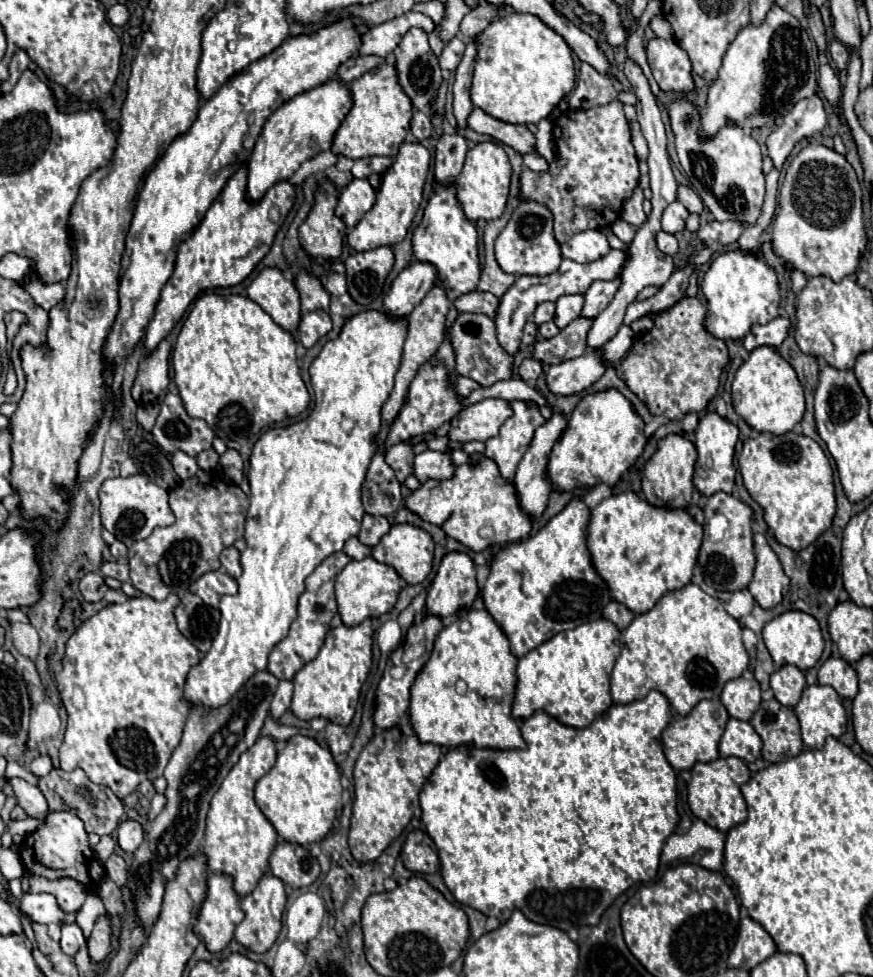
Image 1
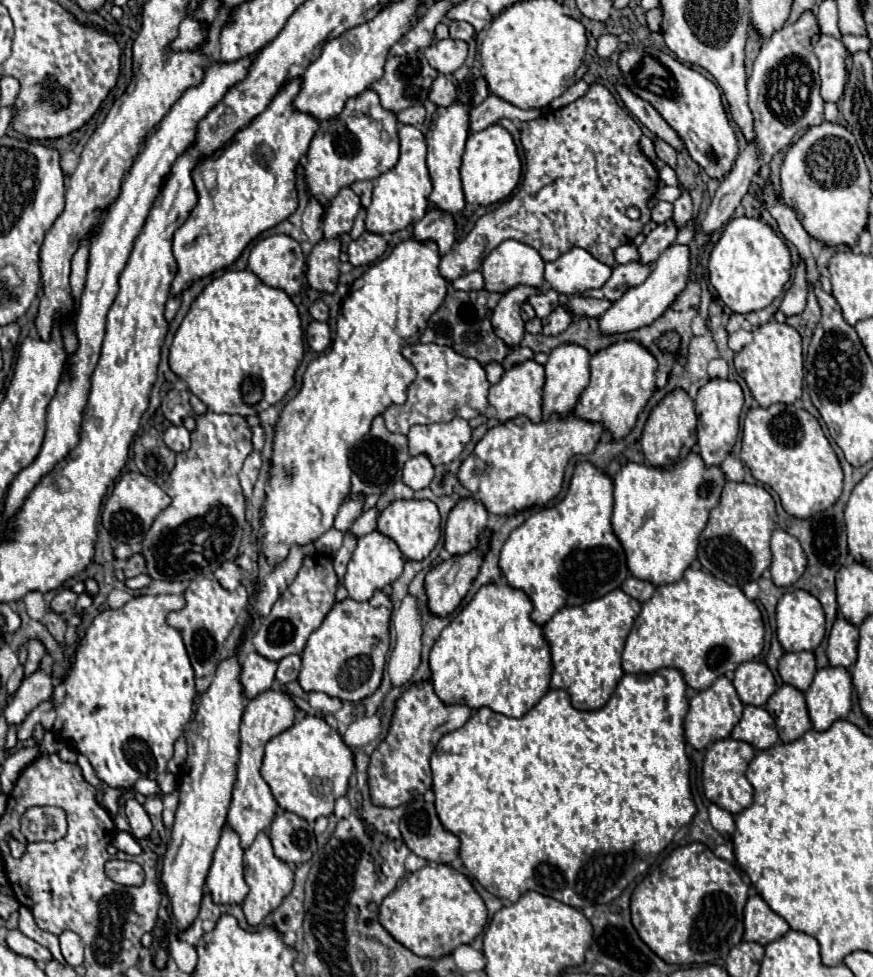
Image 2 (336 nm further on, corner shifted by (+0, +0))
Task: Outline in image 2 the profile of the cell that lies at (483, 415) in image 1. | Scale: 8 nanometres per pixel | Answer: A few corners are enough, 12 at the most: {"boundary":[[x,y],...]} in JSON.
{"boundary":[[463,419],[415,425],[409,453],[451,463],[471,441]]}

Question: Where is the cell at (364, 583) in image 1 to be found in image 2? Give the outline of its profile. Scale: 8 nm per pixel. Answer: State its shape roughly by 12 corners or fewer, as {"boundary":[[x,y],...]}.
{"boundary":[[379,531],[357,539],[343,585],[369,601],[403,573],[399,547]]}

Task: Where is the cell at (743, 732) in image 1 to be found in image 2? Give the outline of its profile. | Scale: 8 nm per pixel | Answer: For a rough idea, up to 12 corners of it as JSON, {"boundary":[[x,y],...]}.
{"boundary":[[747,705],[733,727],[735,741],[755,751],[779,741],[775,721],[765,707]]}

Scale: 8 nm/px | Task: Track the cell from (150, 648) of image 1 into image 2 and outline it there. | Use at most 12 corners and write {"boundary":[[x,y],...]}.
{"boundary":[[181,595],[101,611],[53,731],[129,789],[165,773],[195,675]]}

